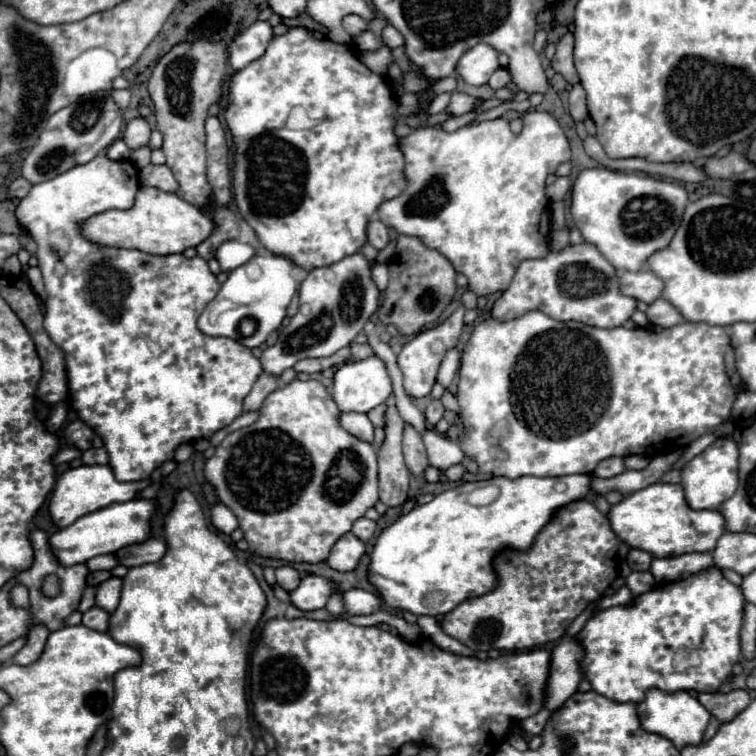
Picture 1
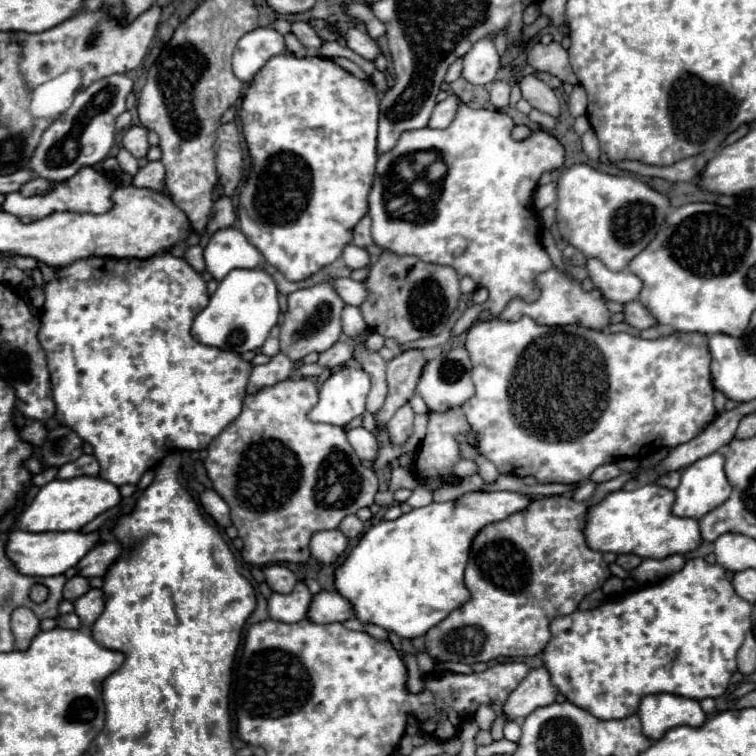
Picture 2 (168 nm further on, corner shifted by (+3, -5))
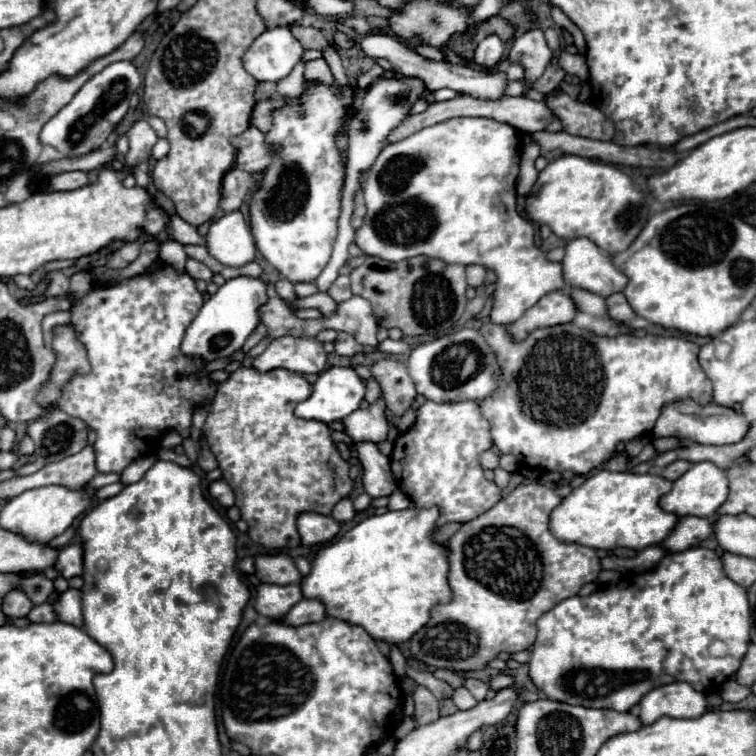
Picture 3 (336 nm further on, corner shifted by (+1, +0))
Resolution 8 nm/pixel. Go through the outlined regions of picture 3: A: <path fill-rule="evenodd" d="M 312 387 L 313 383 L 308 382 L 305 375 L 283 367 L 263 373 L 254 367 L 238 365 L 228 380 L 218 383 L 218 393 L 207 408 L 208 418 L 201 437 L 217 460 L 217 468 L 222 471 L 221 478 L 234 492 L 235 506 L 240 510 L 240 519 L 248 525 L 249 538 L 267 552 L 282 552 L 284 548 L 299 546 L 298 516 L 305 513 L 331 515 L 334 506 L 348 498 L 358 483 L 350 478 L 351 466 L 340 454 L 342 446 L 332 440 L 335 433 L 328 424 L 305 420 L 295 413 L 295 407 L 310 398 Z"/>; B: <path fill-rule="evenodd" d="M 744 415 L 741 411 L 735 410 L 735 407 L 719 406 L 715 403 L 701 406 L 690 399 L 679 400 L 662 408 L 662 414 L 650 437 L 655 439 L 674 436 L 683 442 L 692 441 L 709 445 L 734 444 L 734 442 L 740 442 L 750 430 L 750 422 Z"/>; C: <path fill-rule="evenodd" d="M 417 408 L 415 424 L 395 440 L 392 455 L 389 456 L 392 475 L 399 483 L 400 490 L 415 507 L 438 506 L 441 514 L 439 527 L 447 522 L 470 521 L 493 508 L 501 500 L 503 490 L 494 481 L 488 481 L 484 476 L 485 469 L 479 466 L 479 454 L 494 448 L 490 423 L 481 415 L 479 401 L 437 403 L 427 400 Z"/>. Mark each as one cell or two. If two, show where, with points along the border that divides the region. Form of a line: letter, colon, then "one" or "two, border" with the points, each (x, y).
A: one
B: one
C: one

